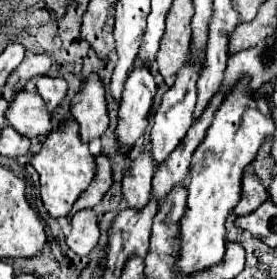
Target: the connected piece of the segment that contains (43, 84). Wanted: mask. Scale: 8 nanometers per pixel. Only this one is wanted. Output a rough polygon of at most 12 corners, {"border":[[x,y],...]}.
{"border":[[42,76],[36,82],[48,112],[62,102],[68,84],[62,78]]}

